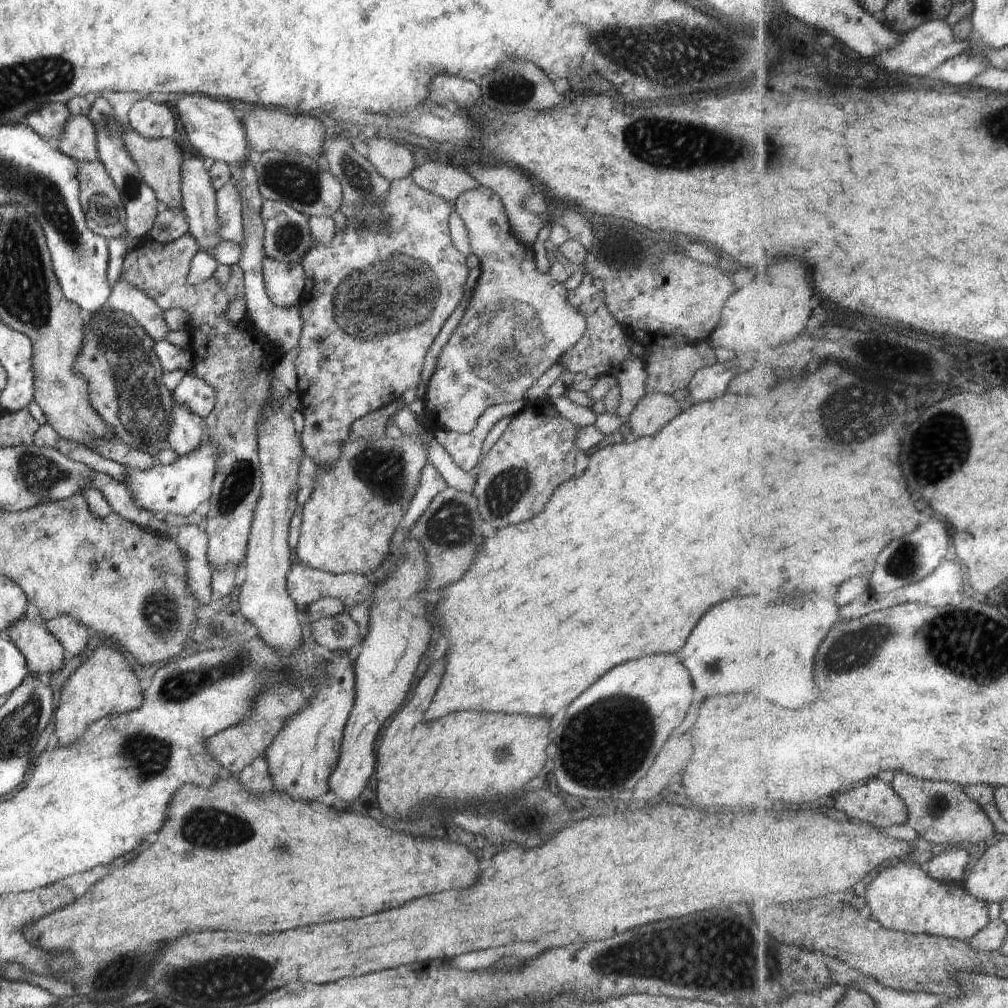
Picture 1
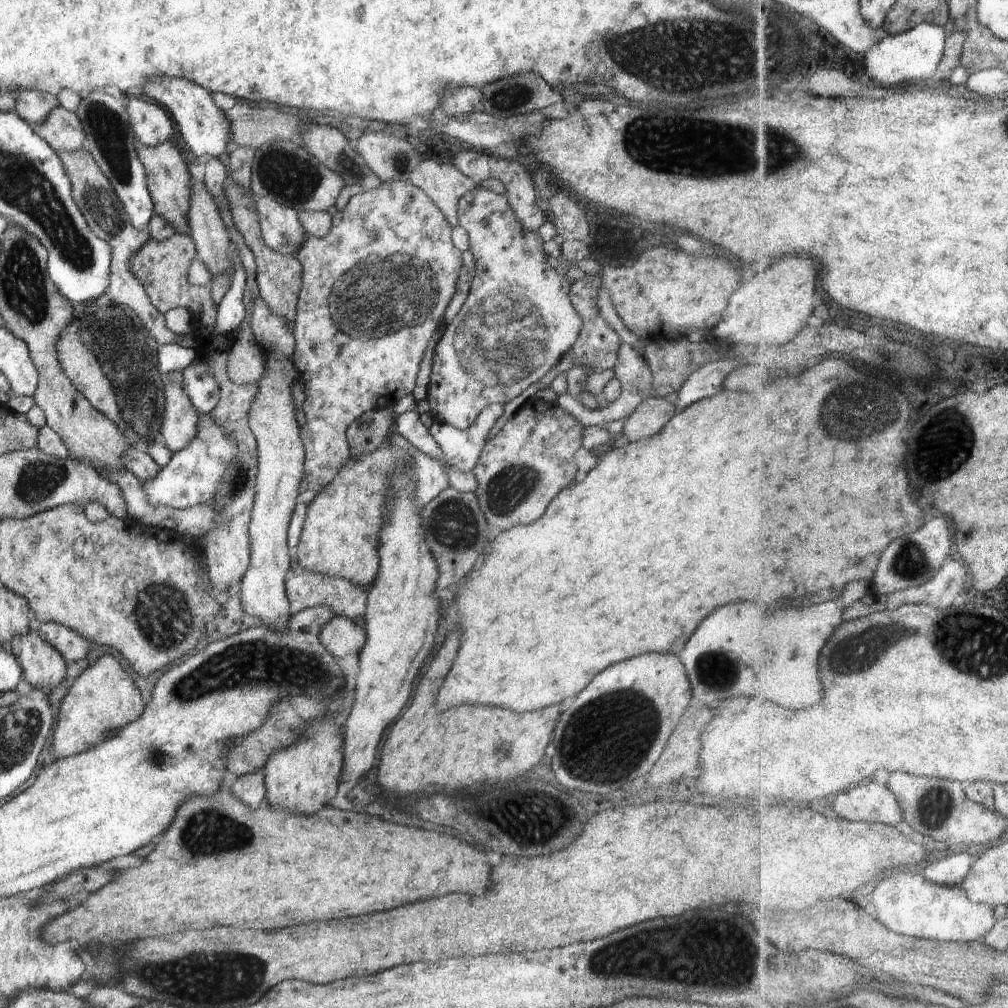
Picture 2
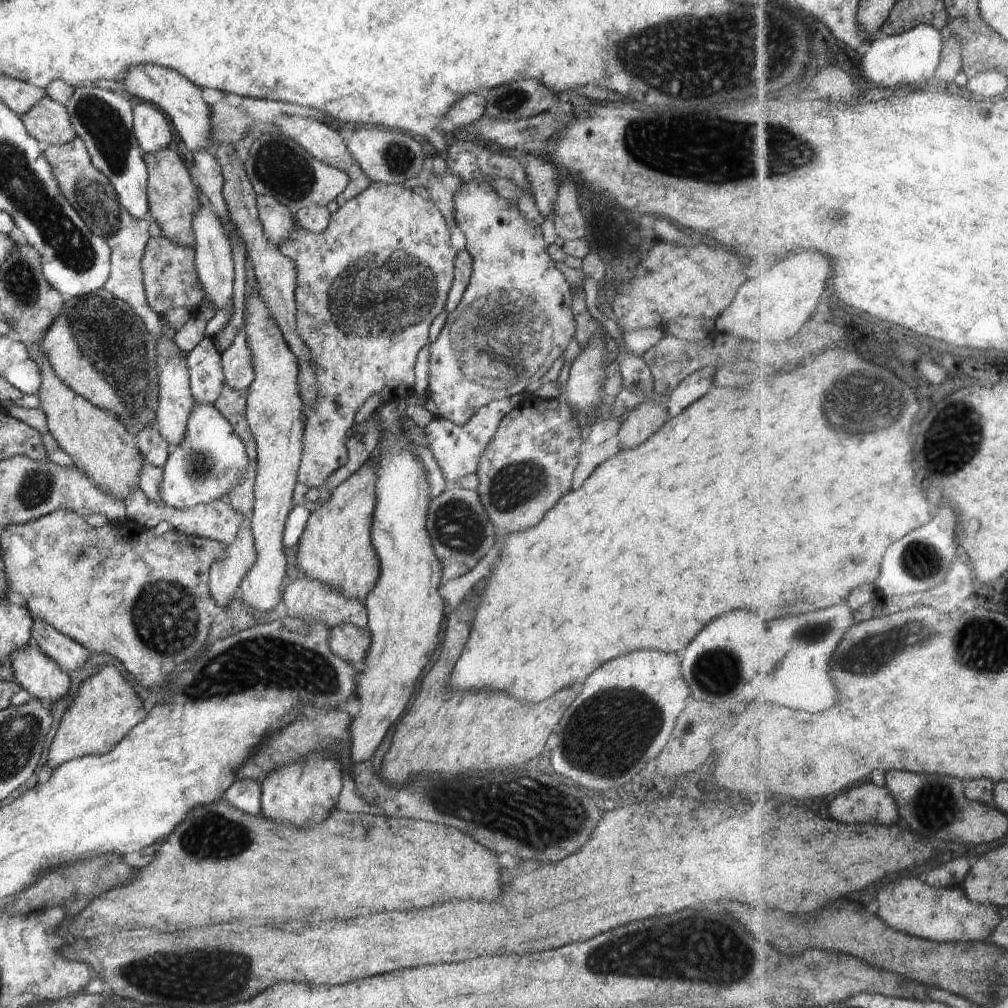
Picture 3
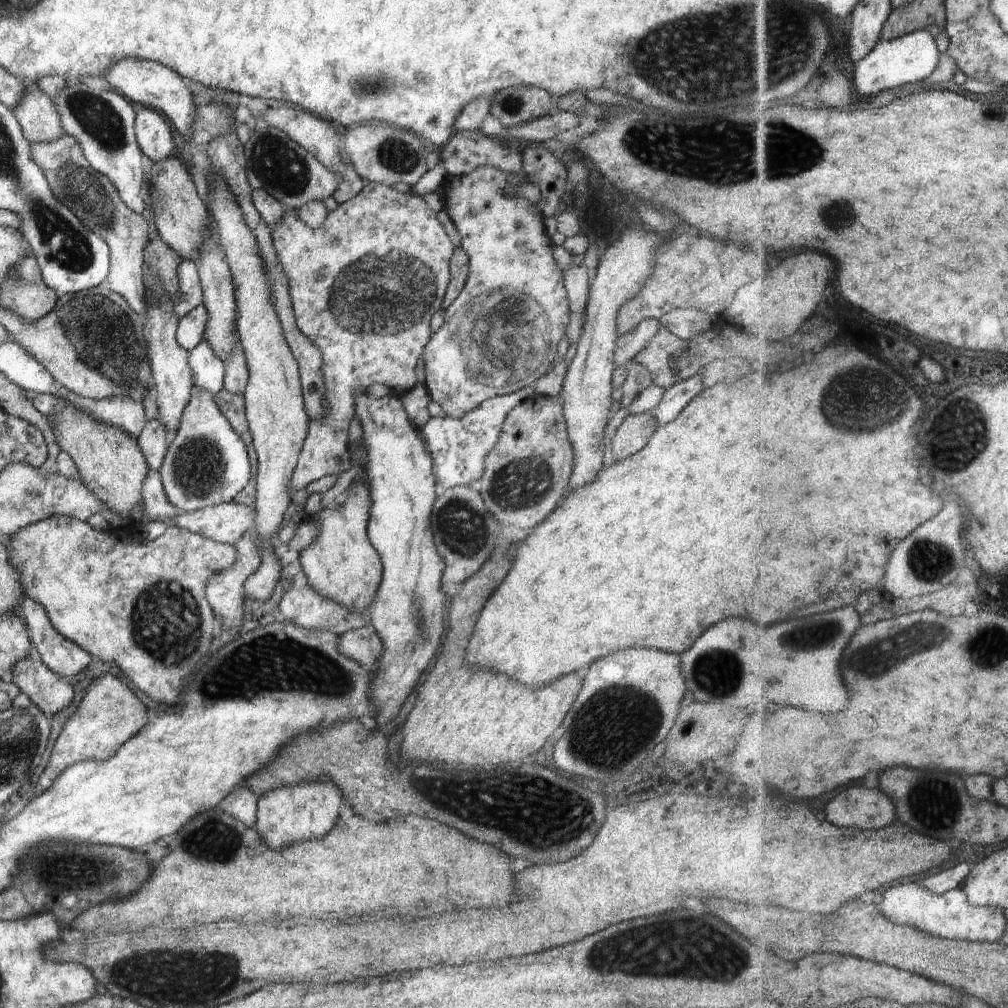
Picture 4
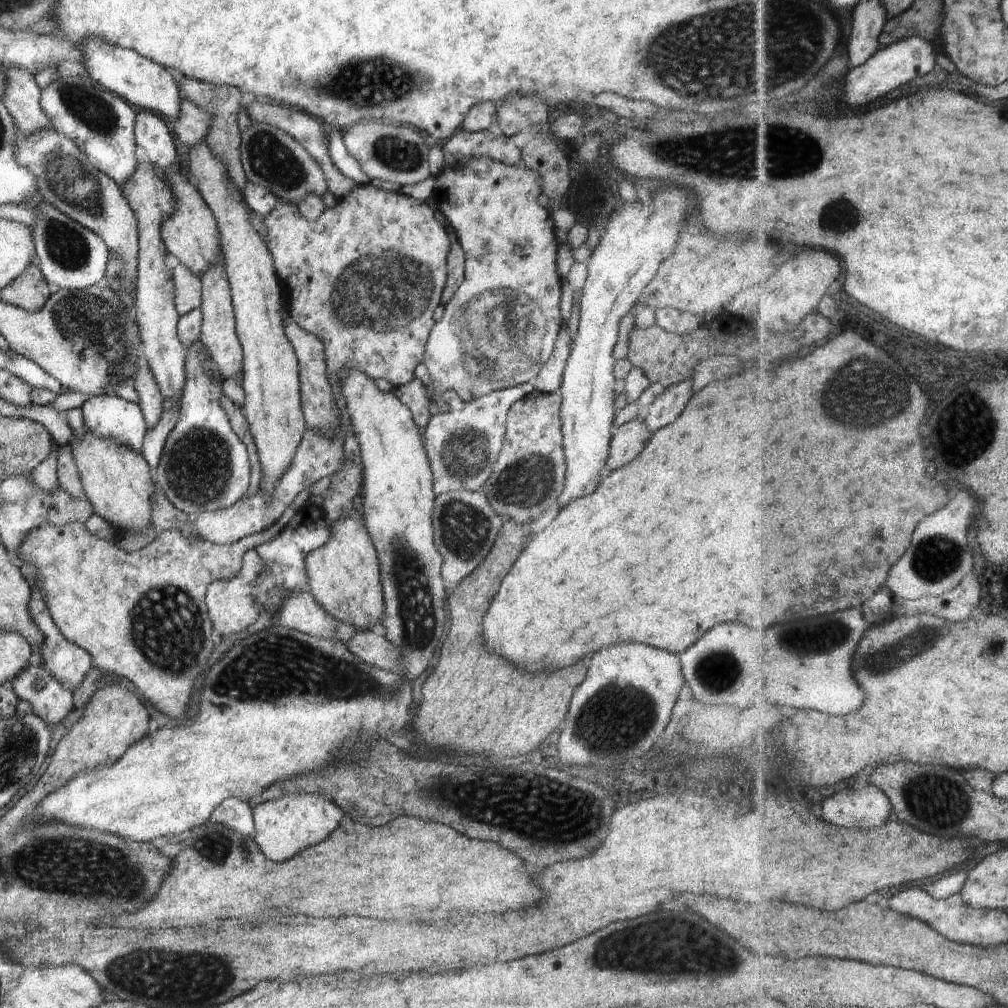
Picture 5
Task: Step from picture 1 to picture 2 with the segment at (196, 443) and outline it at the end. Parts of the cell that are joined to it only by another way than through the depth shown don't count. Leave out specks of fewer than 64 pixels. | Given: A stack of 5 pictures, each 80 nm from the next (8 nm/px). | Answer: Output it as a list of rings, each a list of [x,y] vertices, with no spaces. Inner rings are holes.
[[[170,372],[164,380],[164,420],[160,434],[166,447],[176,453],[194,440],[200,416],[184,392],[182,372]]]

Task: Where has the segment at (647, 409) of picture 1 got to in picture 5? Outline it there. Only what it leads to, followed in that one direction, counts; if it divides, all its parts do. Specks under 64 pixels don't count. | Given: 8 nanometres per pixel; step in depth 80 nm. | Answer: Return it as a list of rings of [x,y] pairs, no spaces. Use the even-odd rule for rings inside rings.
[[[642,417],[619,426],[618,432],[611,438],[609,444],[607,472],[612,472],[632,462],[644,450],[651,434],[642,421]]]

